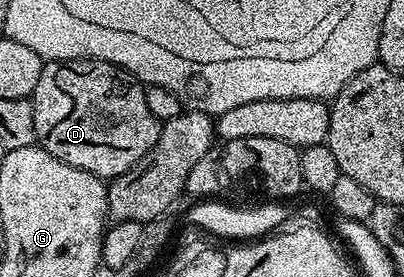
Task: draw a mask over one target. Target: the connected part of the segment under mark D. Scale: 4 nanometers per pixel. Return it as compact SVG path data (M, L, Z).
M95 58L47 61L32 95L37 145L103 180L119 178L156 144L160 124L144 101L146 86L128 71Z

